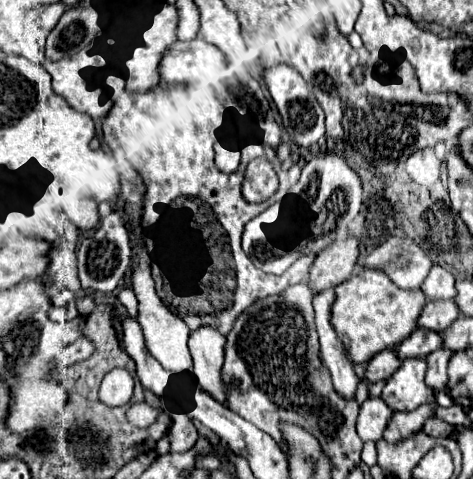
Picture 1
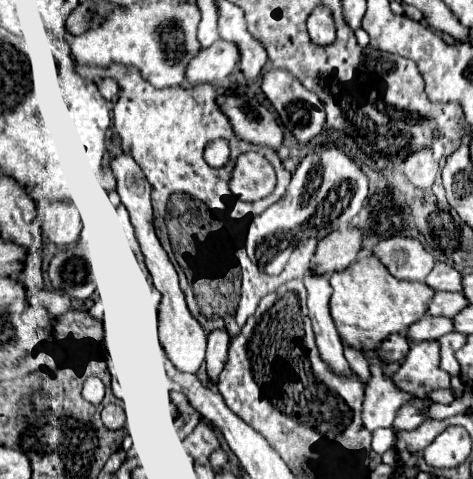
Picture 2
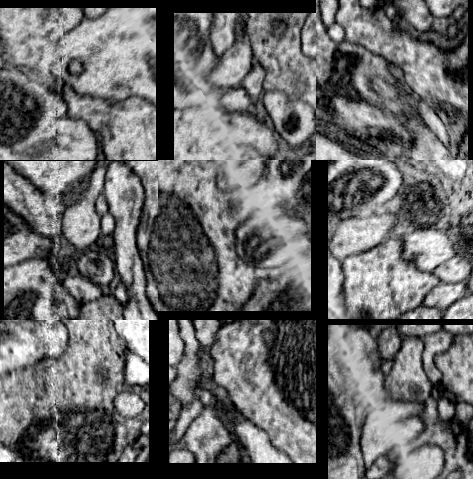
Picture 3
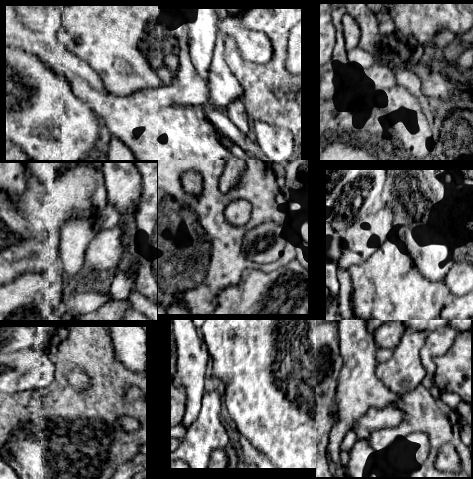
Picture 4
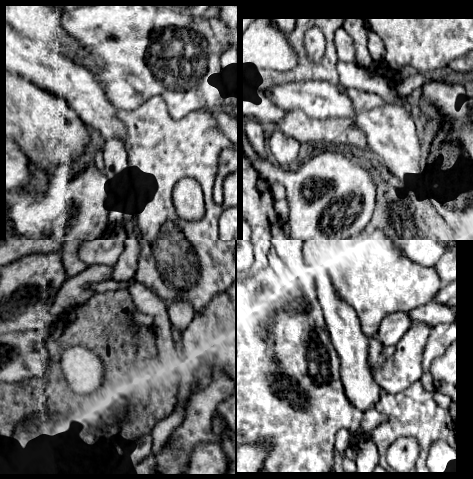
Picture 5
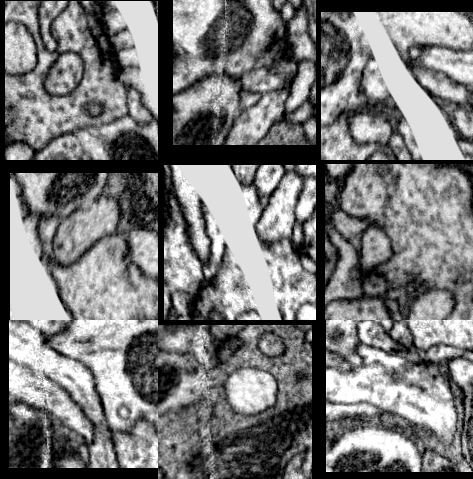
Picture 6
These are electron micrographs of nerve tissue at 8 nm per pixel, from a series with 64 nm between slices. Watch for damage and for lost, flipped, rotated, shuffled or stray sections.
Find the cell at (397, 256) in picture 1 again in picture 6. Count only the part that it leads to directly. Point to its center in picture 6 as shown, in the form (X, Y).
(146, 248)

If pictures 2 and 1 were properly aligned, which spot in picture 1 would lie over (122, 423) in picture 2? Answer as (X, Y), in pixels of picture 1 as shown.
(155, 422)

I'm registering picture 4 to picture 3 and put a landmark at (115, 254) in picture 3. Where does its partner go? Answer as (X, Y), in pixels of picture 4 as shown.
(112, 258)

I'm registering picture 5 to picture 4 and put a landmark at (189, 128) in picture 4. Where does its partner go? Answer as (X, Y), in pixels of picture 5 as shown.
(202, 128)

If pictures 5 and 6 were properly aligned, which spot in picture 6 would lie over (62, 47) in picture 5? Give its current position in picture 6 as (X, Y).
(47, 363)

